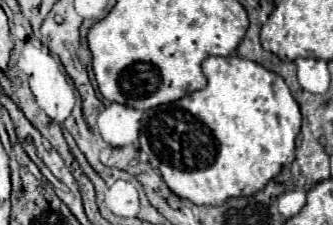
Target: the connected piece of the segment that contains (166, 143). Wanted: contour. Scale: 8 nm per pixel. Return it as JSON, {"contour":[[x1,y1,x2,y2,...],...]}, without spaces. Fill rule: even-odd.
{"contour":[[209,56,205,62,203,62,203,72,205,72,205,78,207,78,207,86,203,90,197,90,177,102,171,102,171,104,163,104,163,106,157,106,157,108,151,108,147,112,143,112,143,118,141,118,141,150,147,152,151,156,151,166,157,168,165,180,165,184,179,196,179,198,185,198,185,200,191,200,193,204,205,204,205,206,221,206,225,204,225,200,229,198,237,198,237,196,251,196,255,192,259,192,261,188,265,188,265,184,275,178,283,166,291,164,293,158,295,158,295,138,299,134,299,128,301,128,301,112,299,112,299,106,297,102,293,100,285,80,269,70,265,70,263,66,251,62,251,60,245,60,245,58,239,58,239,56]]}

